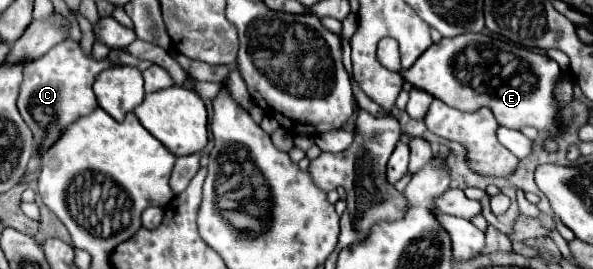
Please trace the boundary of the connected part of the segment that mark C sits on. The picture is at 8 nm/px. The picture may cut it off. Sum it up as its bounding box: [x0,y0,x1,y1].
[17,38,115,154]

